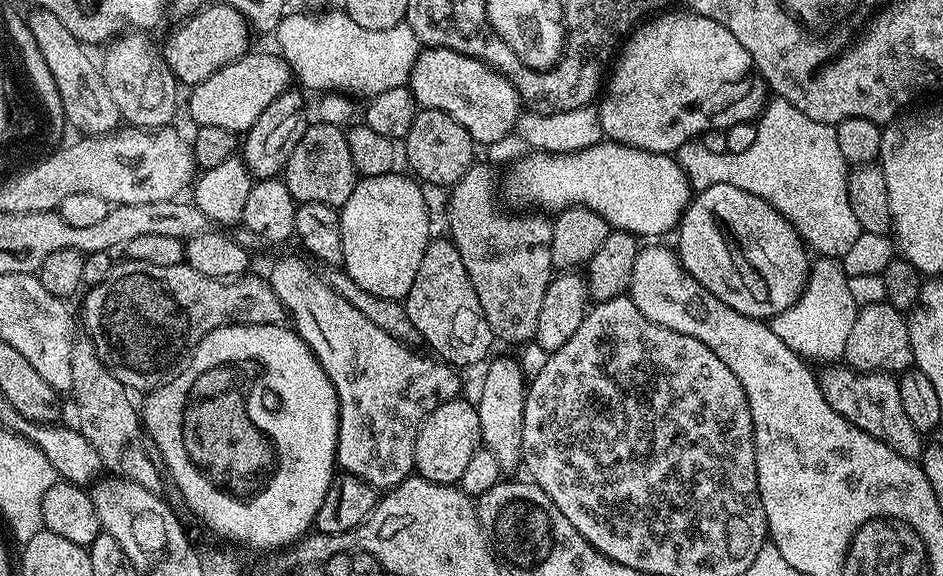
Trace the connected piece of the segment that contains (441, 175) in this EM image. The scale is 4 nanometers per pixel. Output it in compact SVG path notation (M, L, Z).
M421 107L417 111L410 130L404 136L402 147L404 147L404 152L402 148L403 159L405 156L409 166L412 167L411 175L419 178L425 185L451 186L457 184L466 174L466 170L471 168L474 163L474 157L472 157L474 141L471 134L450 114L446 114L440 109Z

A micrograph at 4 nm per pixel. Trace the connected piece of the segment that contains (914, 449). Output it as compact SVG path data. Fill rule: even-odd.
M840 366L829 367L832 368L829 372L821 371L818 376L826 402L830 402L830 406L837 414L874 439L890 446L890 450L894 450L902 458L919 461L922 434L914 430L914 422L910 422L910 417L902 407L902 394L898 394L897 377L886 372L859 373L855 368L836 367Z

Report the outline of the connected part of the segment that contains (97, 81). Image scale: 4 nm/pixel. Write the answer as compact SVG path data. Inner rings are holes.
M32 10L32 13L27 13L26 19L28 22L28 29L34 34L34 42L38 42L38 50L42 50L42 58L46 62L46 67L49 68L50 74L54 78L54 86L58 86L58 94L62 98L62 110L64 111L65 121L67 121L71 127L73 124L73 126L80 131L77 133L87 134L88 136L104 136L107 132L115 132L118 125L121 123L120 111L118 110L118 106L114 106L114 98L110 98L110 90L106 90L106 82L102 78L97 61L95 59L92 61L92 56L88 53L91 51L89 51L74 34L70 34L70 30L66 30L66 26L62 26L62 22L58 22L58 18L54 18L54 14L50 14L43 10Z

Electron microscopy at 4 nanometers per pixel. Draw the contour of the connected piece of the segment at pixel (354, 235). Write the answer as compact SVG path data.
M393 170L381 176L357 179L350 198L346 198L339 213L344 271L362 286L362 290L370 290L370 294L378 294L378 298L403 301L410 286L414 286L414 274L418 274L418 266L422 266L422 254L433 232L428 221L428 204L424 201L425 189L411 175L399 176L398 172Z

